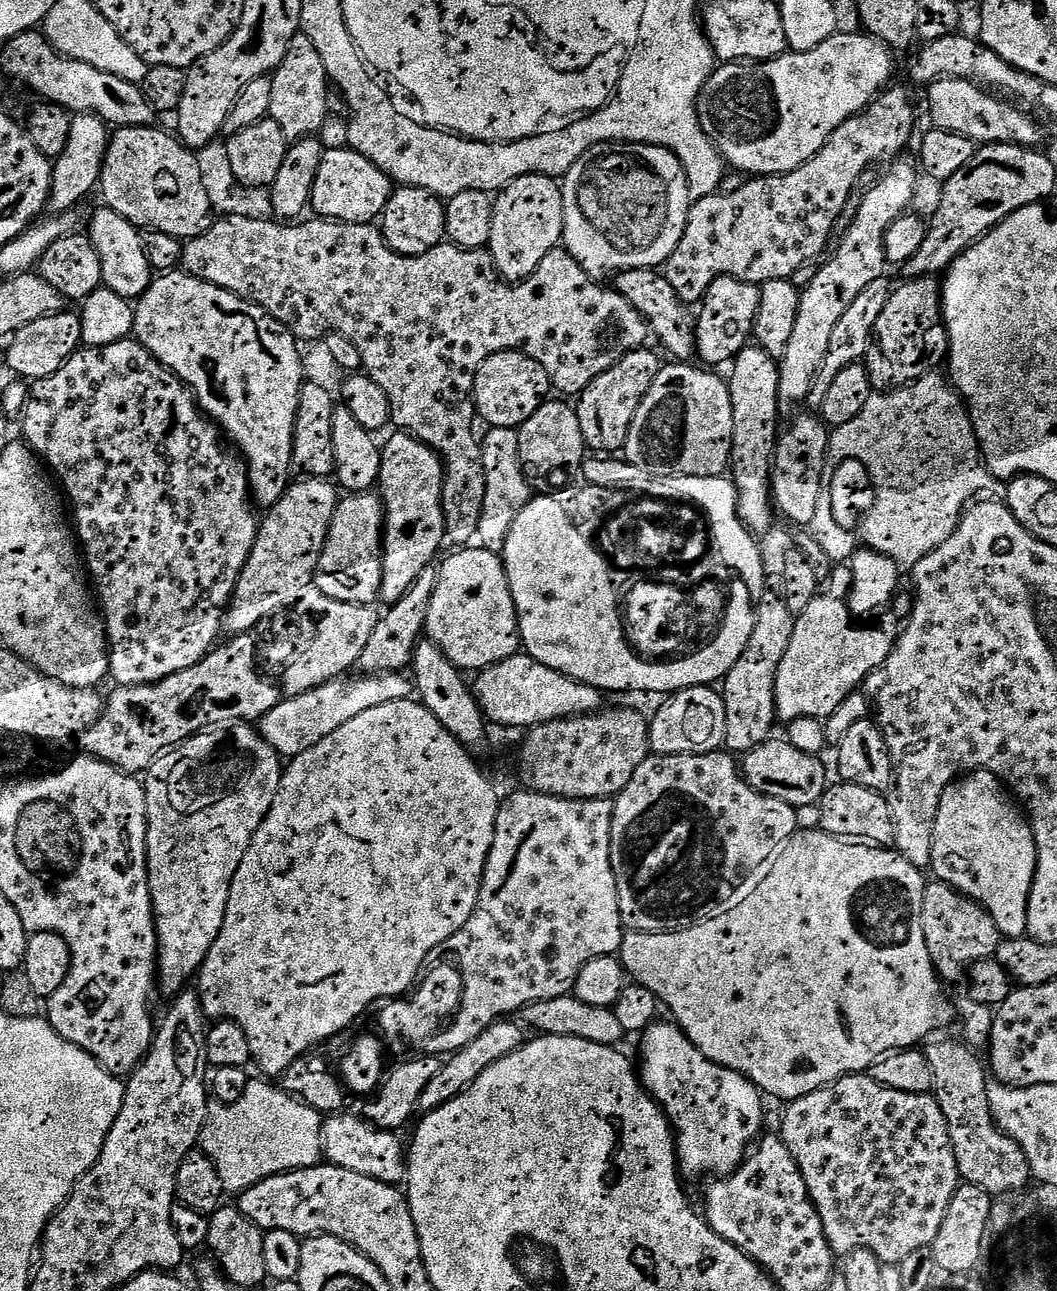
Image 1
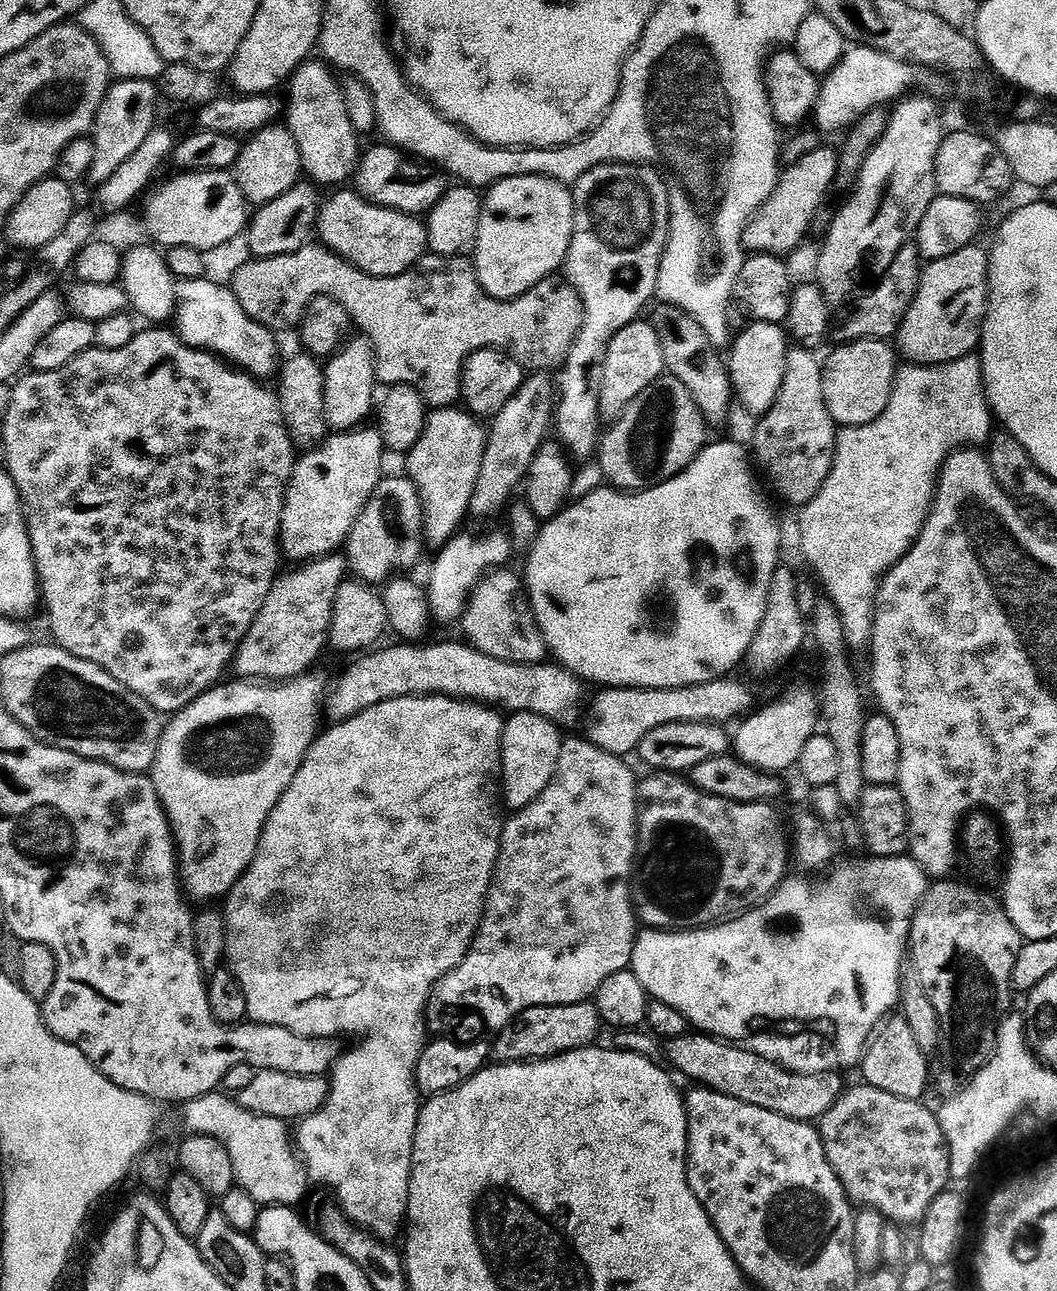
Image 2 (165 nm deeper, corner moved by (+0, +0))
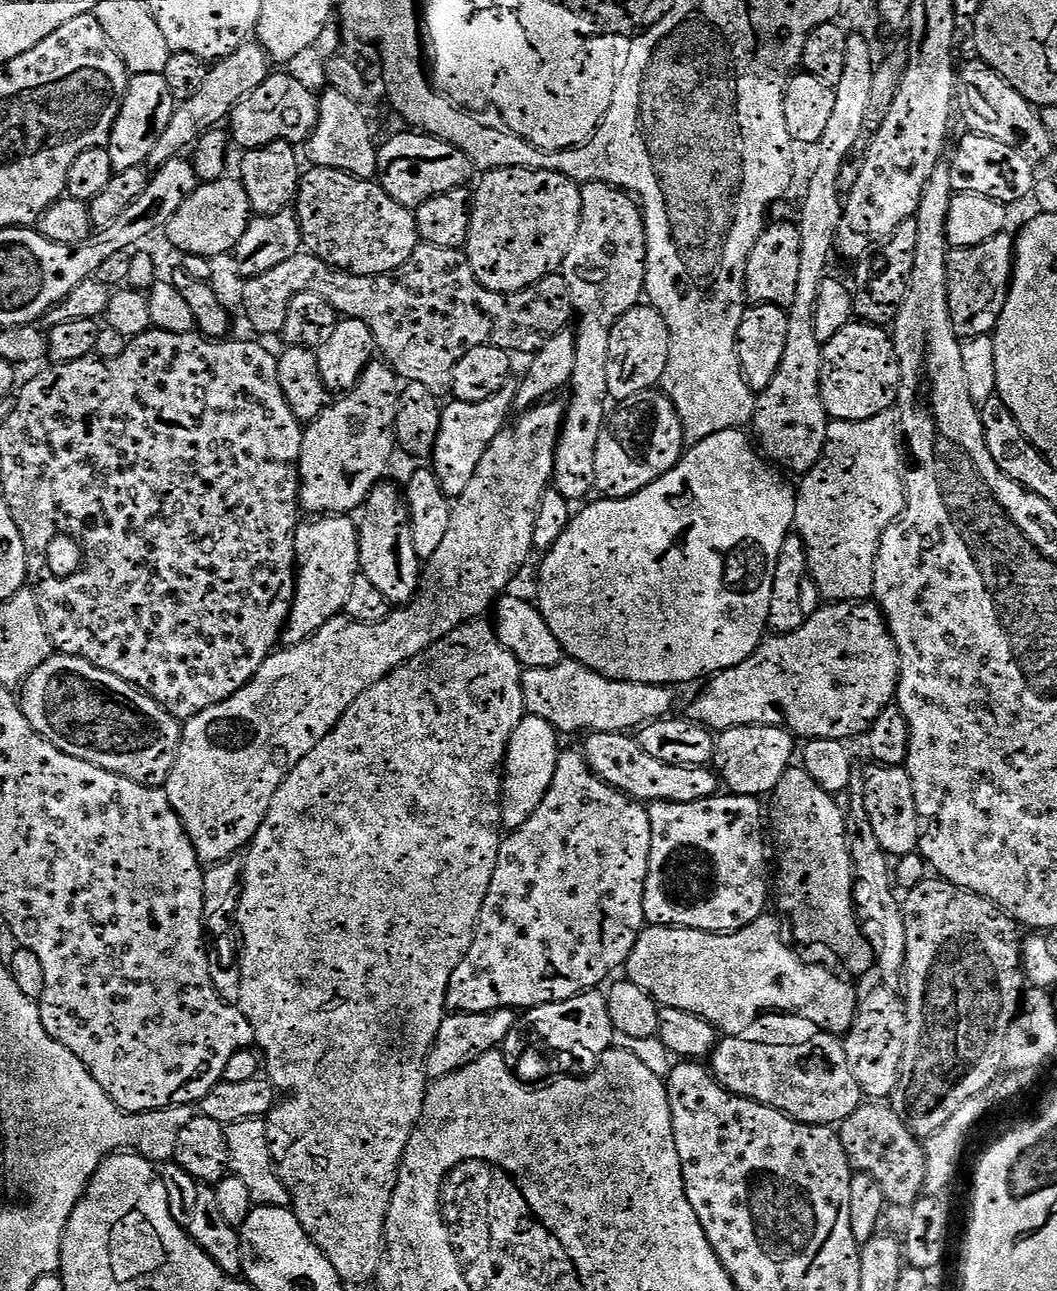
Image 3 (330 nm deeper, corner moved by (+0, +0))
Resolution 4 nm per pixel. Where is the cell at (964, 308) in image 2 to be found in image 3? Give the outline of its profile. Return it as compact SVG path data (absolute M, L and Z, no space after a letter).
M993 242L978 248L965 249L957 253L951 261L951 271L948 274L948 309L953 330L965 341L972 342L977 338L987 337L984 336L987 332L988 335L995 333L1008 301L1014 248L1011 243L1000 243Z

